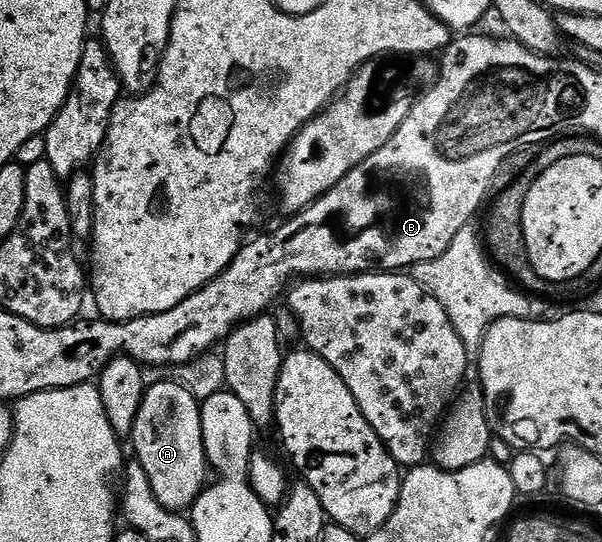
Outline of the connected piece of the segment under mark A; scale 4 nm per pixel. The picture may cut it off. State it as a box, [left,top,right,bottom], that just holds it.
[129,380,209,512]

